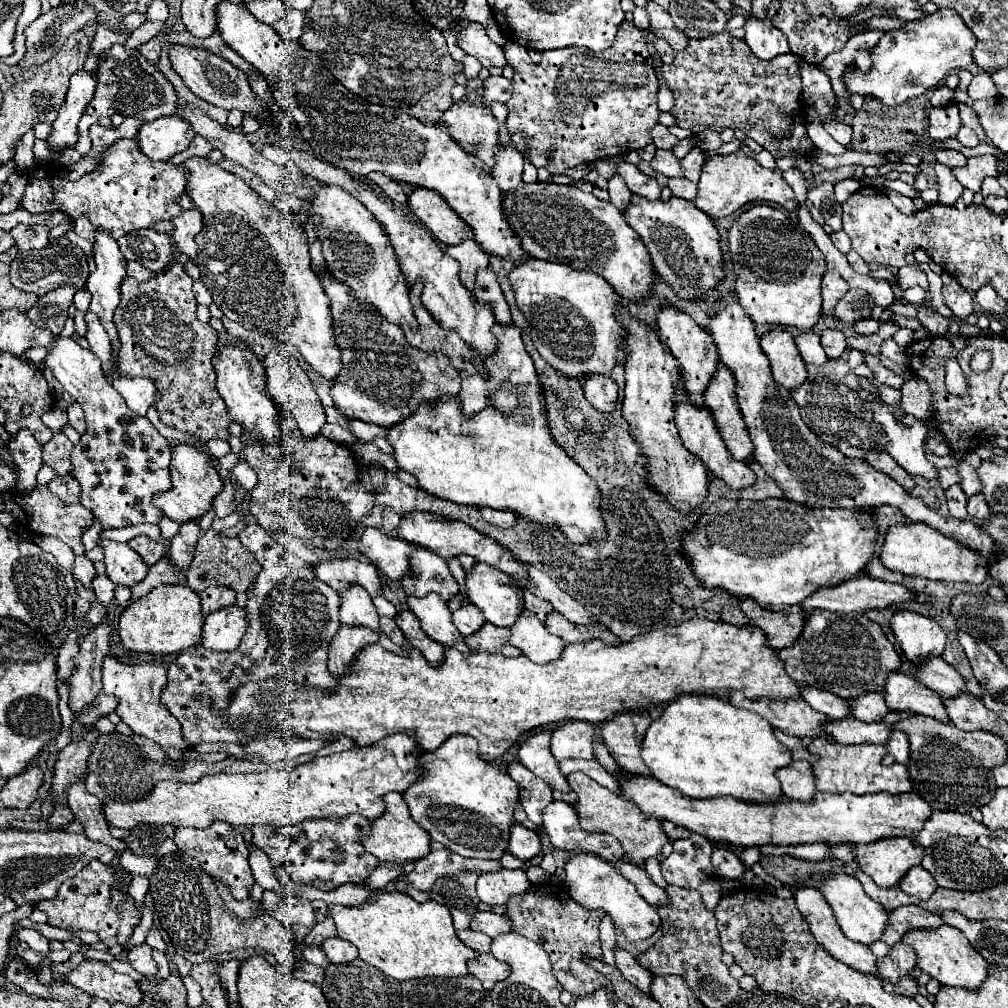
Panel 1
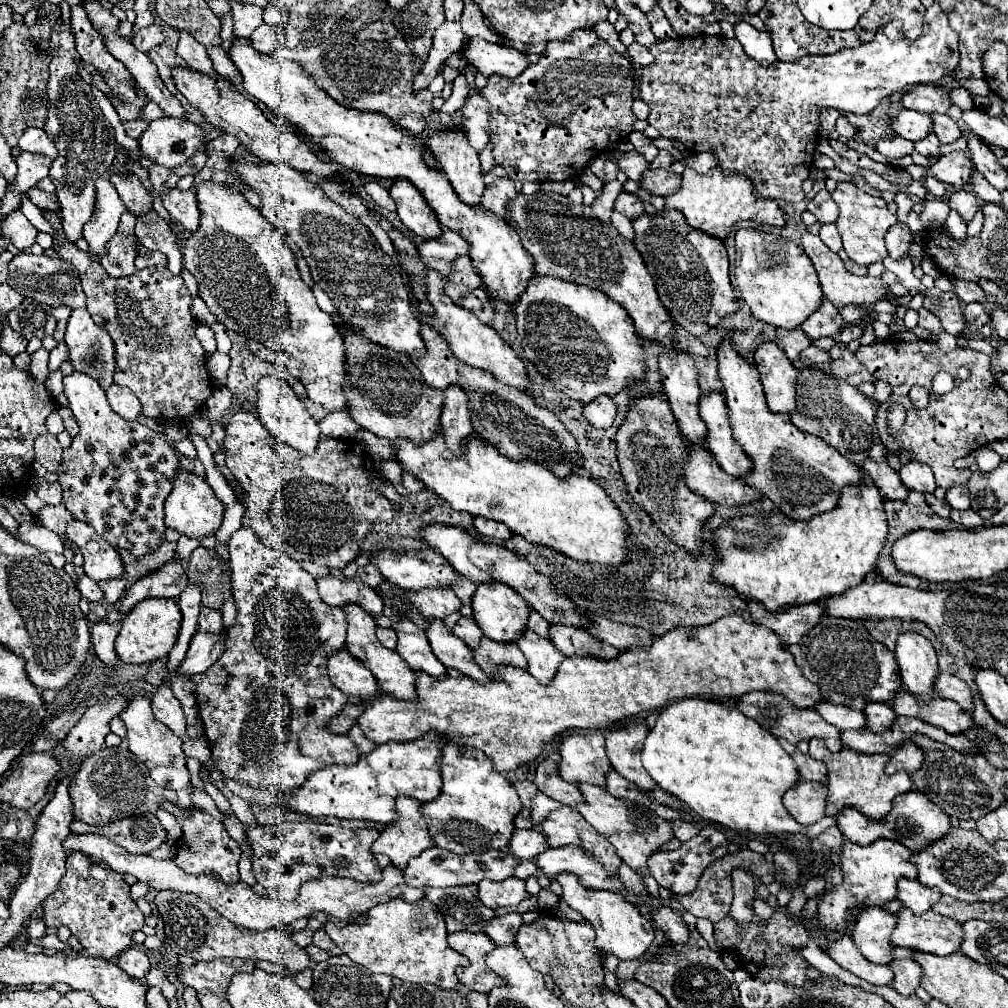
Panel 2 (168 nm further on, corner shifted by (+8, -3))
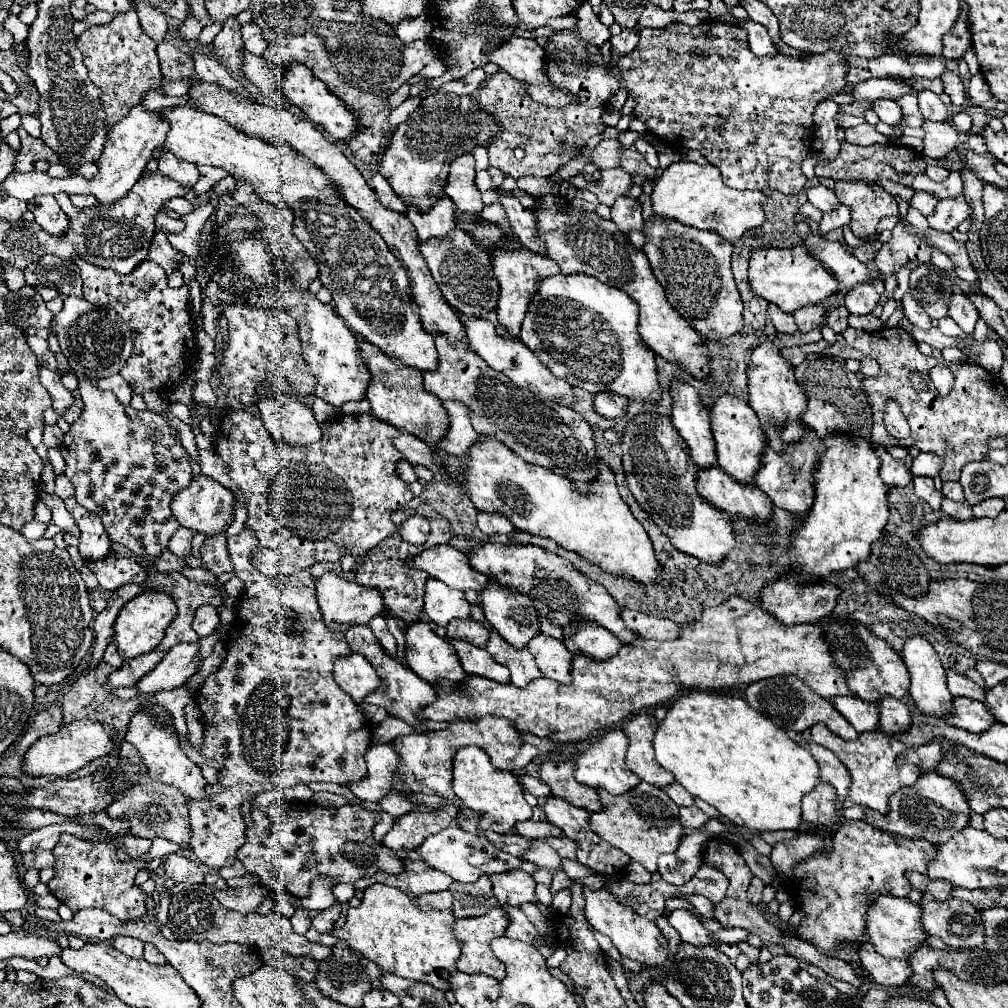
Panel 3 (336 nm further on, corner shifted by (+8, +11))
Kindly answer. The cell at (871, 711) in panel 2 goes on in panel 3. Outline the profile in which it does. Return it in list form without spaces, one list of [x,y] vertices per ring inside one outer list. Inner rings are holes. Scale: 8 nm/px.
[[[883,696],[883,700],[877,702],[881,712],[881,730],[885,734],[903,734],[911,726],[911,710],[897,698]]]

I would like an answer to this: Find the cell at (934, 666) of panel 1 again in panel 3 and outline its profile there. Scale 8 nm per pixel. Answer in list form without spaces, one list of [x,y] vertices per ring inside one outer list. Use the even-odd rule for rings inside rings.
[[[949,670],[947,672],[947,686],[949,686],[949,690],[955,698],[963,696],[963,698],[985,702],[985,690],[979,684],[975,684],[973,680],[969,680],[967,676],[963,676],[963,674],[957,674],[957,672]]]

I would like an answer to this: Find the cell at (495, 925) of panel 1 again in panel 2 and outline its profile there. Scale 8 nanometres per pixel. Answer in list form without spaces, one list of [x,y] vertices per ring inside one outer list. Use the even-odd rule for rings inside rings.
[[[511,912],[511,914],[497,916],[491,922],[487,922],[485,924],[485,934],[493,940],[495,946],[513,944],[515,942],[515,934],[517,934],[521,924],[523,924],[521,916],[517,912]]]

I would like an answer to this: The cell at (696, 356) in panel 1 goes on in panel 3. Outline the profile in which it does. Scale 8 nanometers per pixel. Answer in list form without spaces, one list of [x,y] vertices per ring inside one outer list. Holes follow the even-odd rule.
[[[675,380],[671,386],[673,412],[671,422],[689,448],[691,460],[699,468],[711,468],[717,464],[715,440],[711,432],[711,414],[699,402],[697,390],[685,382]]]

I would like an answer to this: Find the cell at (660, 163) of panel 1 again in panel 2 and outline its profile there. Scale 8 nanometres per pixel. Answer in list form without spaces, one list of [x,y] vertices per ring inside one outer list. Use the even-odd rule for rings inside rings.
[[[637,150],[627,152],[617,164],[619,164],[619,168],[623,172],[627,172],[629,180],[635,180],[635,182],[641,182],[643,176],[645,176],[645,172],[651,168],[651,164],[645,160],[645,156],[639,154]]]

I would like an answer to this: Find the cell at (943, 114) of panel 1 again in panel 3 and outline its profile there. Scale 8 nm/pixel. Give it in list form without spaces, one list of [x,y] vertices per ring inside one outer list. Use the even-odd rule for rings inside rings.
[[[875,100],[871,104],[871,108],[879,116],[879,120],[885,124],[899,124],[899,120],[901,120],[901,112],[899,112],[899,106],[895,104],[895,100]]]

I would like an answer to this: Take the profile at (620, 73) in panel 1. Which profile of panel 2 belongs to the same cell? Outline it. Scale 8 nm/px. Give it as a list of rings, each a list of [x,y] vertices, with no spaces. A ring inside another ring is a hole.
[[[577,30],[577,34],[571,36],[571,42],[567,42],[567,46],[559,42],[549,42],[545,52],[539,56],[539,62],[529,64],[523,70],[523,74],[519,74],[517,78],[505,78],[493,74],[489,76],[487,86],[481,90],[481,94],[491,102],[489,136],[491,142],[495,138],[493,146],[495,162],[505,168],[509,178],[521,182],[567,180],[577,176],[583,168],[589,166],[595,154],[603,156],[605,152],[617,150],[621,140],[627,140],[627,136],[631,134],[633,124],[637,120],[637,116],[631,110],[635,102],[633,90],[635,90],[635,68],[631,64],[631,58],[627,54],[615,52],[605,40],[601,40],[595,34],[595,30]],[[525,154],[539,158],[537,172],[523,174],[515,166],[515,162]]]

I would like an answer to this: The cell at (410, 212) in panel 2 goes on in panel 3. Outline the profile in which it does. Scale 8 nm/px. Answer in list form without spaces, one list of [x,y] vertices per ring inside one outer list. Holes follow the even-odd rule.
[[[437,92],[433,96],[427,96],[421,106],[395,128],[393,138],[385,148],[379,174],[387,178],[395,194],[405,204],[427,210],[443,192],[443,184],[453,158],[457,158],[459,154],[471,154],[477,146],[489,146],[499,132],[499,120],[481,110],[475,96]]]

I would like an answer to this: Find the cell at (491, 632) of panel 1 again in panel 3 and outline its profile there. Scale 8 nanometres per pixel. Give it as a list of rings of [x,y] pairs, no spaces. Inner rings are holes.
[[[491,632],[491,638],[487,642],[485,648],[499,664],[507,666],[511,672],[511,684],[517,688],[525,688],[531,680],[535,678],[543,678],[541,670],[535,664],[535,658],[531,656],[531,652],[527,648],[523,650],[515,650],[511,648],[511,644],[507,644],[499,632]]]

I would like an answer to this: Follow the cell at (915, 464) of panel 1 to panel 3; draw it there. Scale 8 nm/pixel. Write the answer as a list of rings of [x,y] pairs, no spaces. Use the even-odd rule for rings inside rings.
[[[921,452],[921,454],[913,460],[911,474],[913,474],[913,476],[931,476],[931,478],[935,478],[941,468],[943,468],[943,458],[941,458],[939,454]]]

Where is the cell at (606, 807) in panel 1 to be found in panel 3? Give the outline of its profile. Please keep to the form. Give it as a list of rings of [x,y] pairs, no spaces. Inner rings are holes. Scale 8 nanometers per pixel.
[[[641,782],[631,792],[623,796],[607,796],[607,792],[597,790],[605,810],[591,814],[591,830],[599,834],[611,846],[623,850],[633,862],[643,864],[649,872],[657,870],[657,856],[663,852],[675,852],[685,830],[679,822],[679,806],[659,788]]]

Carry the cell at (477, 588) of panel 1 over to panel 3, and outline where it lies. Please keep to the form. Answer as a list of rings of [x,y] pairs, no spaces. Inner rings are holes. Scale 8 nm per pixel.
[[[493,580],[479,596],[485,618],[513,648],[525,648],[527,642],[539,634],[539,614],[529,596]]]

